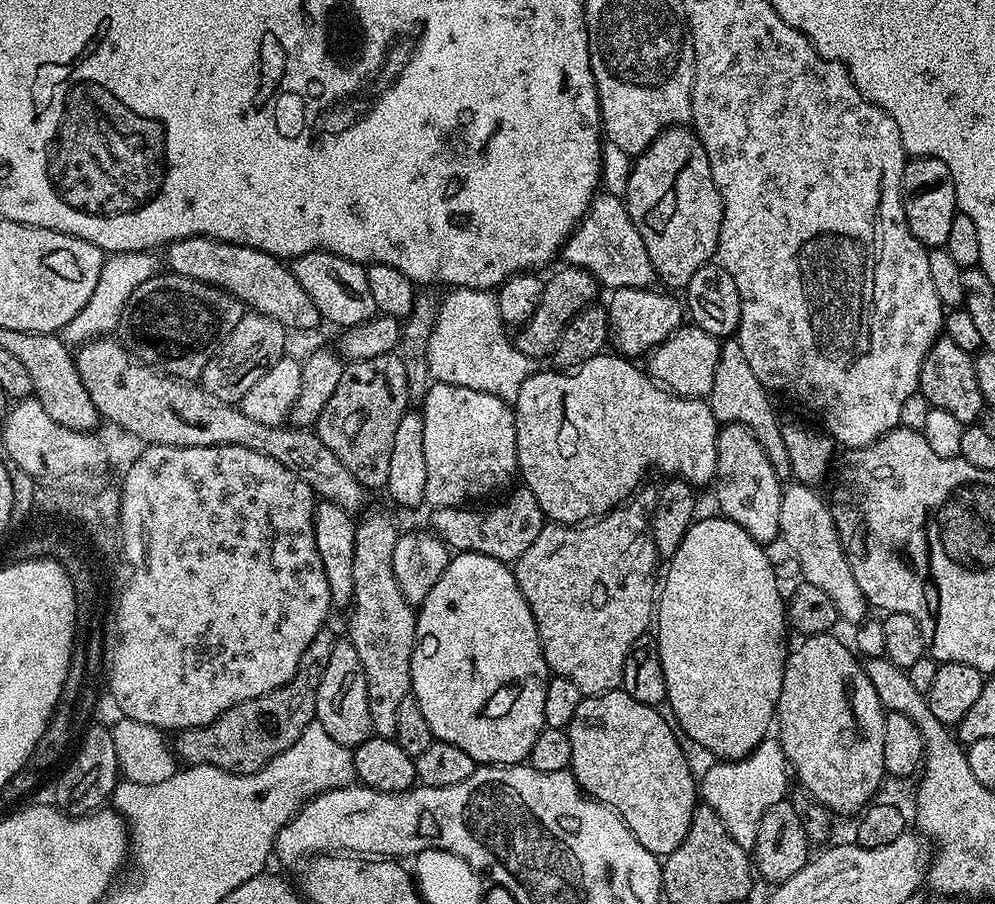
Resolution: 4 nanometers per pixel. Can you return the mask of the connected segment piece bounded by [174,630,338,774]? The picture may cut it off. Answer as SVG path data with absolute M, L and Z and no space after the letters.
M322 630L314 634L314 642L302 650L298 670L294 678L270 694L250 698L230 710L226 710L213 724L204 724L201 728L186 728L174 740L174 752L185 765L209 764L218 766L234 774L254 774L262 770L278 754L290 750L298 742L298 734L316 718L316 695L318 686L322 686L322 673L330 662L330 653L338 639L337 633Z

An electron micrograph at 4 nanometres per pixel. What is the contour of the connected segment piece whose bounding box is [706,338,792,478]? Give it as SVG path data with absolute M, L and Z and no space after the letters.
M728 338L721 343L718 370L714 370L714 382L708 389L706 399L717 422L721 425L741 424L746 426L746 430L750 430L750 434L754 434L754 438L758 438L758 446L766 450L766 458L770 458L770 466L774 466L777 476L792 476L790 454L786 454L786 442L782 442L781 417L776 417L773 397L768 389L762 386L762 382L758 382L754 370L750 370L746 363L746 354L742 354L739 340Z

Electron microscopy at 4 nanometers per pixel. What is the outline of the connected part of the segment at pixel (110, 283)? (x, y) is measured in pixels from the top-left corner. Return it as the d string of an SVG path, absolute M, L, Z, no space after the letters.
M155 251L151 252L113 252L105 259L102 274L98 278L98 286L94 286L94 294L90 294L90 302L70 318L70 322L62 330L62 336L69 345L79 346L89 340L104 338L108 332L120 323L120 315L134 290L142 286L150 278L161 275L162 260Z

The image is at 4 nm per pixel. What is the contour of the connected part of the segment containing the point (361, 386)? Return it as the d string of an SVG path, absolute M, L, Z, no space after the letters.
M382 354L378 358L353 360L345 367L342 379L339 380L338 387L334 389L334 395L330 397L330 402L326 402L326 410L322 410L322 414L314 426L314 431L318 434L318 438L322 438L322 442L326 442L326 446L330 446L330 450L334 450L334 455L342 462L342 466L346 466L346 470L350 470L350 474L354 474L354 478L358 478L358 482L363 488L366 490L383 489L387 485L390 474L390 450L394 446L394 433L398 431L398 422L402 422L402 414L409 411L409 408L406 369L395 354Z

